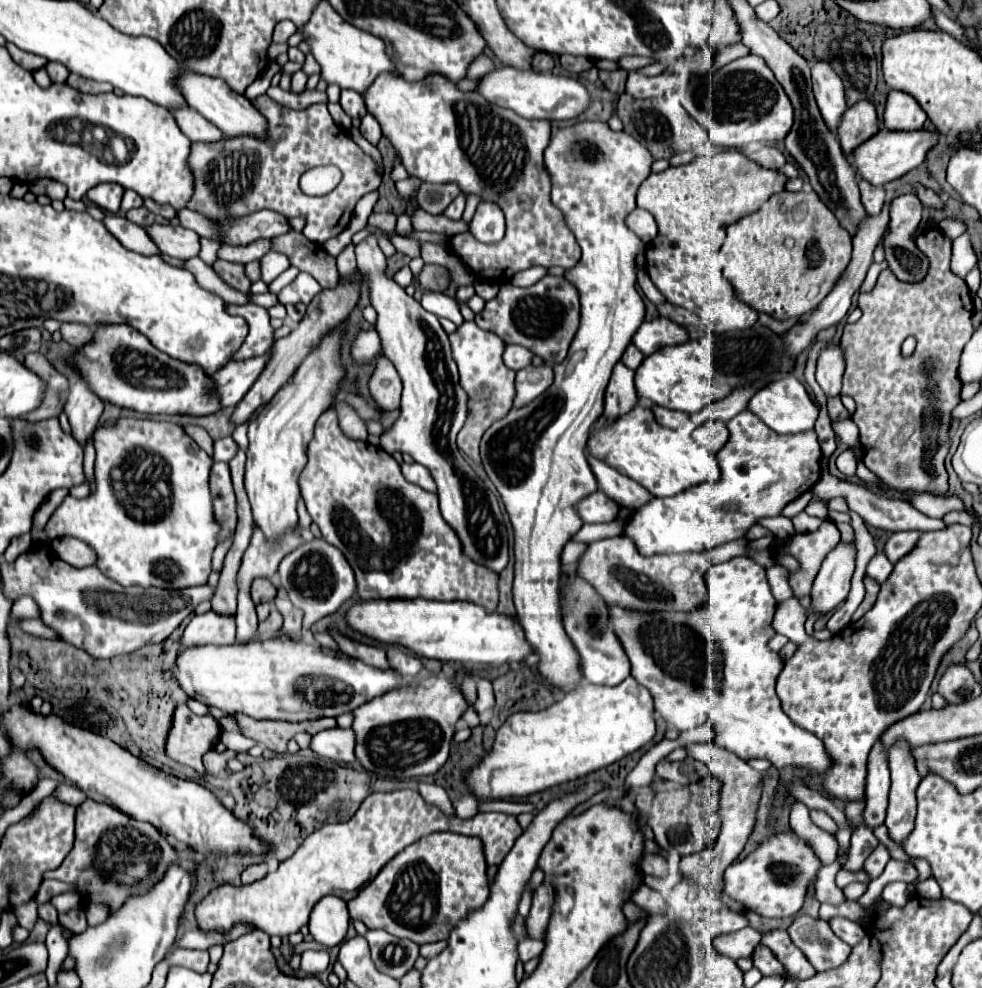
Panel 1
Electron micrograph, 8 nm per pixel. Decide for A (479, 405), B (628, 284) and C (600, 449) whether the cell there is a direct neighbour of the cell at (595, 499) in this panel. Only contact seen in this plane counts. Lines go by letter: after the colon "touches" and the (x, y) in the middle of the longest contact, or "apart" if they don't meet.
A: apart
B: touches (580, 500)
C: apart

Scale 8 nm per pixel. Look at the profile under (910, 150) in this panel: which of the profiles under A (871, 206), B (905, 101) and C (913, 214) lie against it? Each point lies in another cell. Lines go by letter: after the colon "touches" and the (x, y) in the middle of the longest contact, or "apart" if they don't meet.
A: touches (870, 182)
B: touches (901, 130)
C: apart

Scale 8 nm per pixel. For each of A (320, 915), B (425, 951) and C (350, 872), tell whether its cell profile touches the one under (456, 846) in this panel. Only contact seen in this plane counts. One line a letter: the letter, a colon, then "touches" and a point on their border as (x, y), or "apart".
A: touches (348, 911)
B: touches (432, 942)
C: touches (418, 840)

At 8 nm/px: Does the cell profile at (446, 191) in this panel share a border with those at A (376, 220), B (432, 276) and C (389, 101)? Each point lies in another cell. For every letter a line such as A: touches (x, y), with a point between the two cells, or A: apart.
A: apart
B: apart
C: touches (445, 183)

